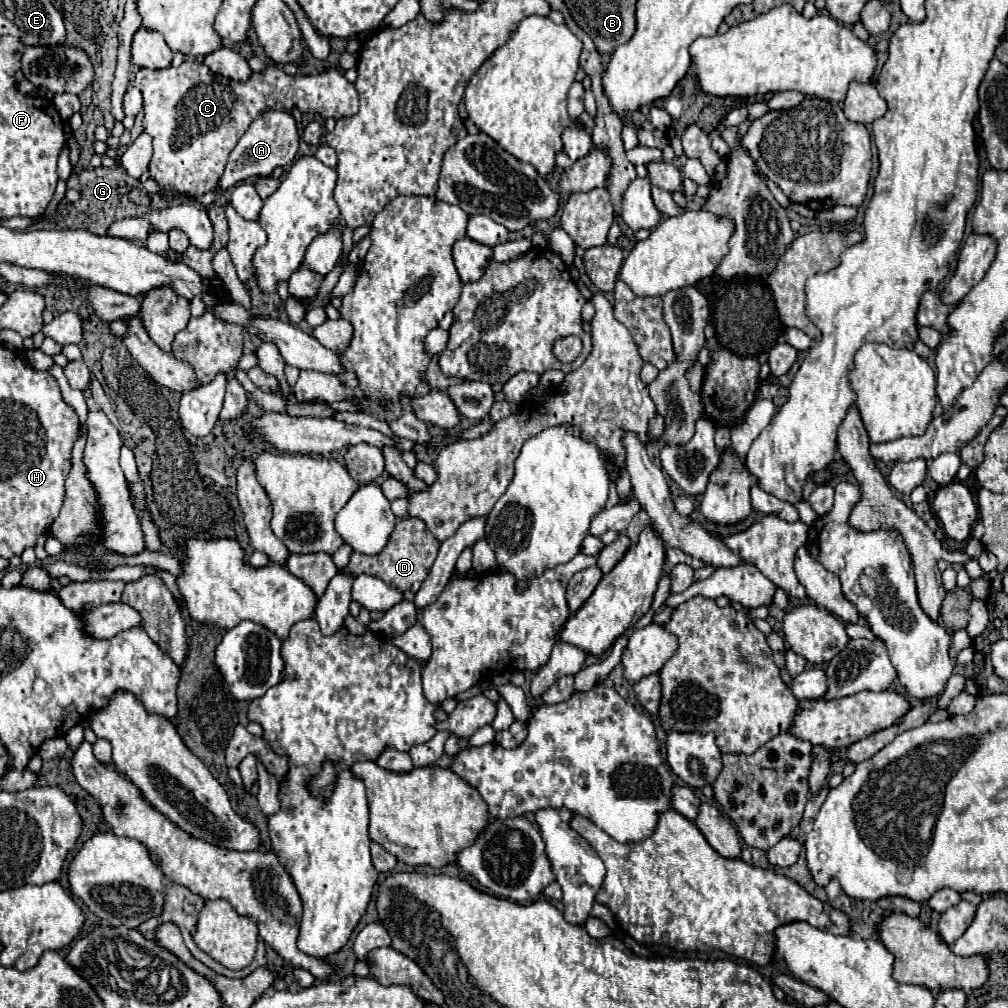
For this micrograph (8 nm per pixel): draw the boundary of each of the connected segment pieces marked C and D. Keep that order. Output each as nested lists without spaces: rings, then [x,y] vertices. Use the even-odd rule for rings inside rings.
[[[184,60],[178,68],[164,68],[164,70],[150,70],[140,68],[134,78],[134,86],[142,92],[144,98],[144,130],[154,140],[154,156],[150,162],[150,176],[158,182],[162,190],[174,190],[180,196],[198,198],[210,190],[214,190],[224,174],[224,166],[236,142],[244,136],[248,126],[266,110],[282,110],[292,112],[298,108],[302,114],[322,114],[324,118],[342,118],[354,116],[358,112],[358,92],[352,82],[344,78],[340,68],[328,68],[318,74],[296,74],[288,76],[276,64],[268,64],[264,72],[252,72],[246,82],[236,82],[218,74],[212,74],[204,64],[196,60]]]
[[[406,518],[400,520],[386,544],[386,548],[380,554],[374,556],[366,556],[360,552],[354,552],[350,558],[350,564],[346,566],[346,570],[352,570],[352,574],[370,574],[370,576],[378,576],[382,578],[388,586],[406,592],[418,592],[418,588],[422,586],[422,582],[426,580],[432,562],[436,560],[440,542],[434,538],[434,534],[426,528],[426,524],[420,518]]]

